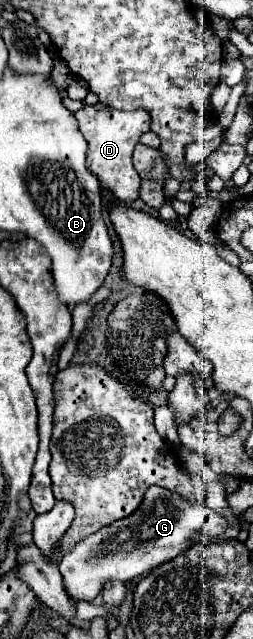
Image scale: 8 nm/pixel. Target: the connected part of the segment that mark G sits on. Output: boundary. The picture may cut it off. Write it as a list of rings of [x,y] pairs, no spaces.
[[[150,487],[140,503],[140,507],[112,525],[102,527],[100,531],[88,535],[80,543],[76,543],[60,561],[60,573],[64,577],[64,587],[68,587],[68,595],[84,601],[92,601],[100,595],[104,583],[108,581],[106,573],[82,569],[76,571],[76,565],[142,565],[142,575],[156,569],[158,565],[182,555],[190,543],[196,539],[198,531],[206,533],[216,527],[216,533],[222,535],[226,529],[226,519],[198,503],[180,499],[178,493],[172,493],[162,487]]]

